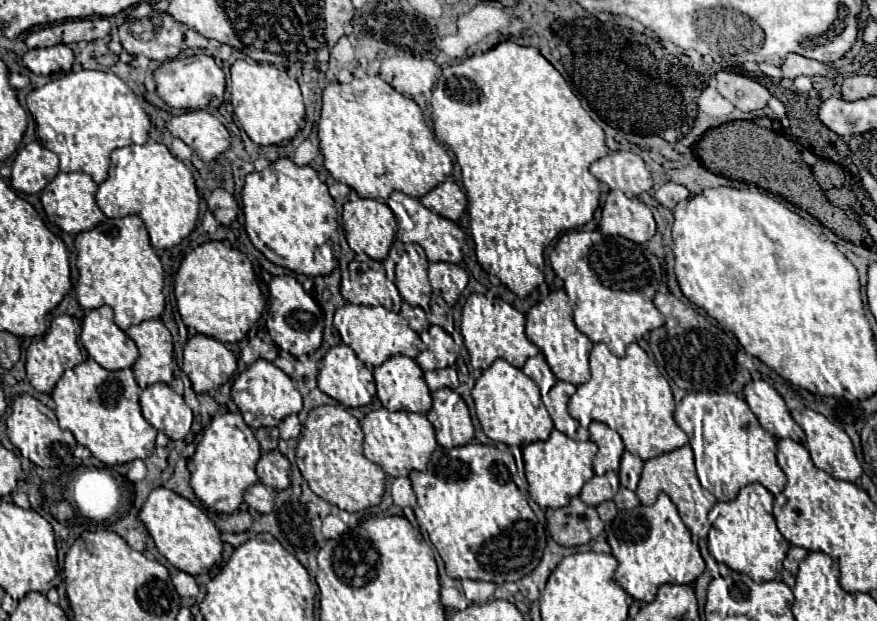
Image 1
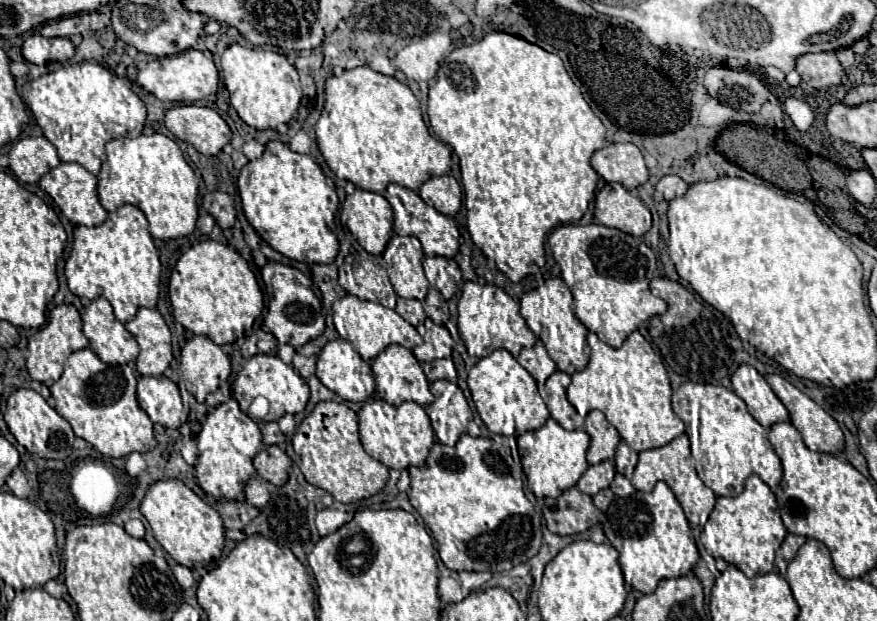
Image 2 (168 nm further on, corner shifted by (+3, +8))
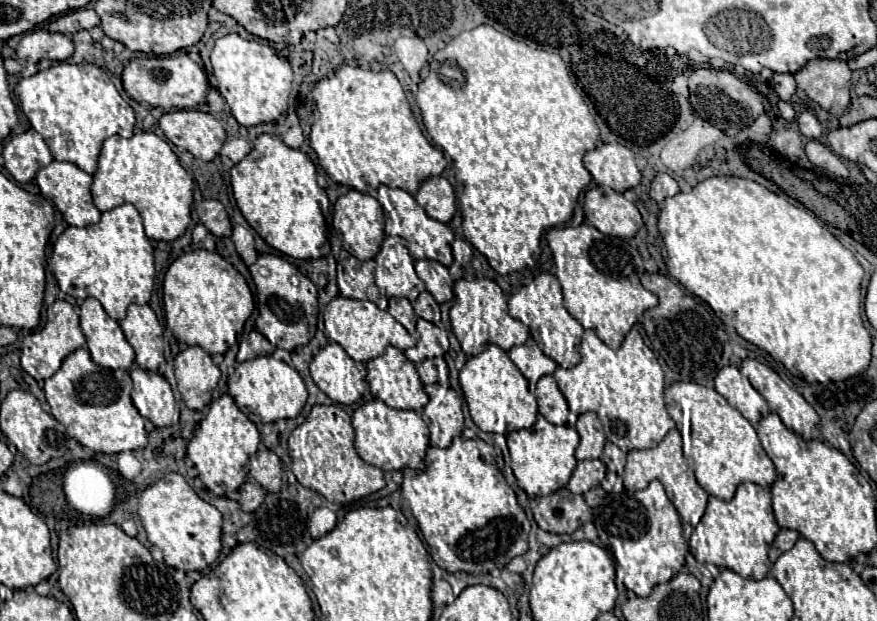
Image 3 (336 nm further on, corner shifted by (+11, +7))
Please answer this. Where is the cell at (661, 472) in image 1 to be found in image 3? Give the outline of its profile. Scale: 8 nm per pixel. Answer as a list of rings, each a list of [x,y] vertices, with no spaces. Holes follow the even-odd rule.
[[[671,429],[665,439],[653,447],[653,449],[643,449],[643,451],[629,451],[627,455],[627,465],[625,465],[625,473],[623,473],[623,483],[627,491],[639,491],[645,489],[645,485],[651,479],[659,479],[667,491],[667,497],[671,499],[671,503],[675,505],[677,513],[681,515],[681,519],[685,523],[689,523],[691,527],[695,527],[699,523],[699,519],[705,513],[707,507],[707,491],[697,483],[695,475],[691,473],[685,457],[683,457],[682,438],[677,429]]]

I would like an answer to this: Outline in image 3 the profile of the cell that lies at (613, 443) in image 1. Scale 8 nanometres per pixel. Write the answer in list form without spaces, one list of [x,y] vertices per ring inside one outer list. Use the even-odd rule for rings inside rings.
[[[593,411],[581,413],[577,421],[577,433],[581,437],[579,447],[575,449],[577,459],[599,459],[605,445],[605,433],[599,417]]]

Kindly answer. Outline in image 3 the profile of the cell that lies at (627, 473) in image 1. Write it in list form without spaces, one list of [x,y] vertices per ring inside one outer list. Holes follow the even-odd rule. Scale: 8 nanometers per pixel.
[[[611,441],[605,443],[605,451],[601,455],[601,461],[607,465],[609,471],[621,475],[623,473],[623,467],[625,467],[625,457],[627,457],[627,453],[621,451],[617,445],[613,445]]]

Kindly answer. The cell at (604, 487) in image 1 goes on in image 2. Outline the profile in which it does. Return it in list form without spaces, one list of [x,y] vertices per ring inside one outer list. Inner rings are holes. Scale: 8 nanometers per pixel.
[[[605,460],[601,464],[589,466],[587,472],[581,476],[581,480],[577,482],[577,488],[589,496],[595,496],[599,490],[609,488],[613,476],[615,476],[615,466],[609,460]]]

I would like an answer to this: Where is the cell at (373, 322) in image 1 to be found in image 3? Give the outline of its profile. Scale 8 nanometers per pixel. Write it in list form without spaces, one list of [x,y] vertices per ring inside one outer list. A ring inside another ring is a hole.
[[[339,295],[325,307],[323,321],[325,321],[325,335],[335,343],[339,343],[345,349],[345,353],[355,361],[367,363],[369,359],[379,357],[389,345],[401,351],[415,345],[415,339],[407,333],[407,329],[403,325],[397,325],[397,321],[393,321],[393,317],[389,317],[387,311],[381,311],[371,301],[355,301]]]

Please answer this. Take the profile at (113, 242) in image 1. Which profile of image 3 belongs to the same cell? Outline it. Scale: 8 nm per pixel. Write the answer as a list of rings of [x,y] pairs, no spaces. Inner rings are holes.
[[[119,205],[119,207],[103,213],[101,221],[95,225],[89,225],[83,229],[67,227],[53,243],[53,255],[47,261],[47,265],[55,273],[55,279],[57,279],[63,293],[67,293],[75,299],[97,297],[99,303],[103,305],[105,313],[115,321],[125,319],[125,311],[127,311],[129,303],[145,305],[153,293],[153,283],[155,283],[153,247],[143,231],[141,215],[133,205]]]

